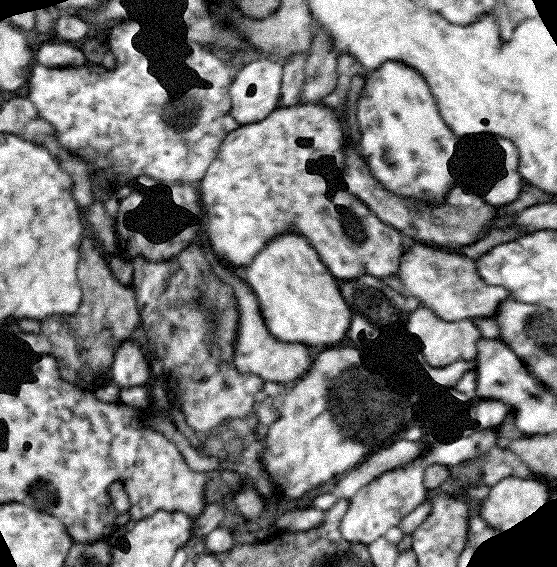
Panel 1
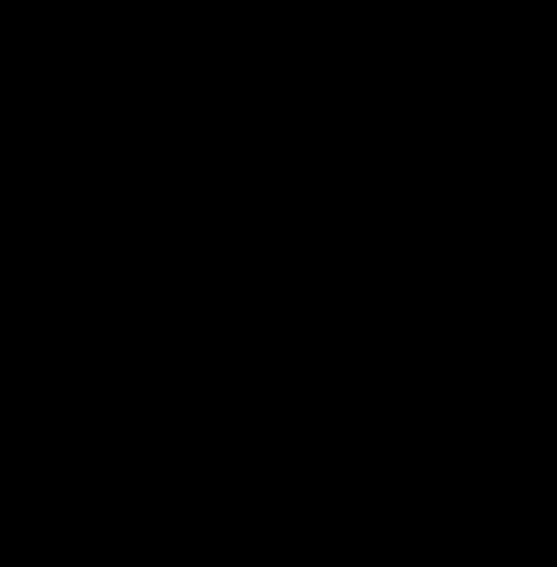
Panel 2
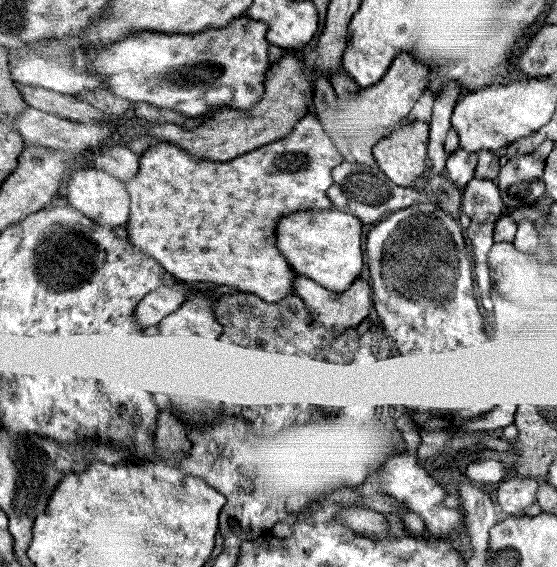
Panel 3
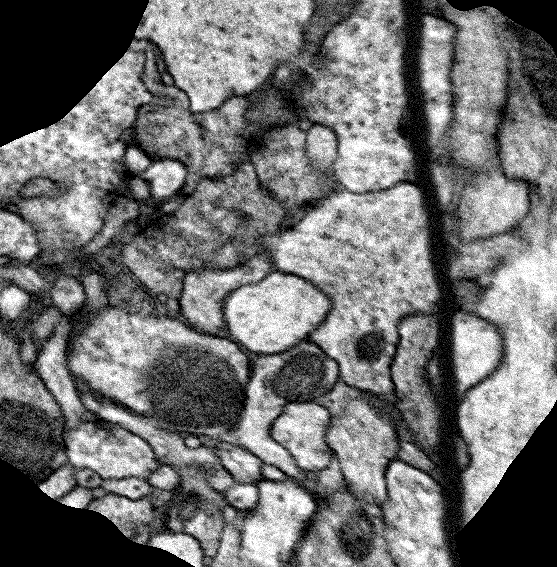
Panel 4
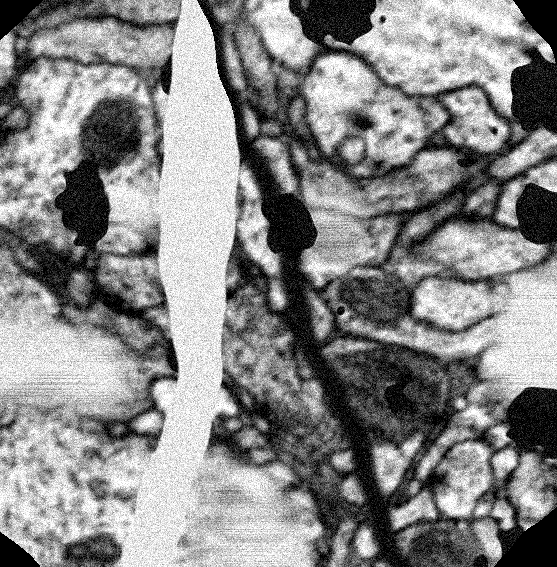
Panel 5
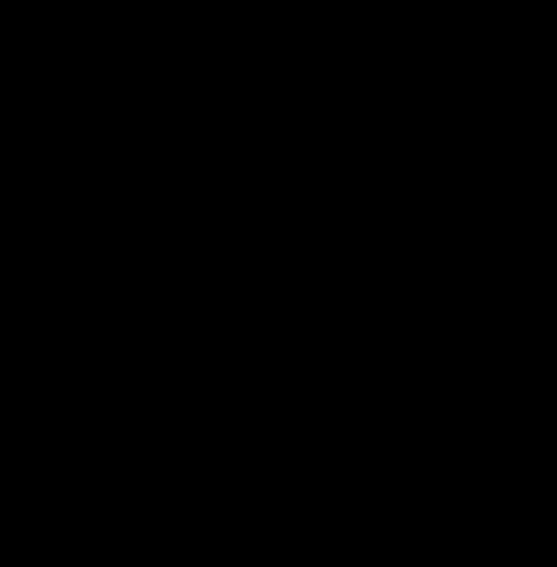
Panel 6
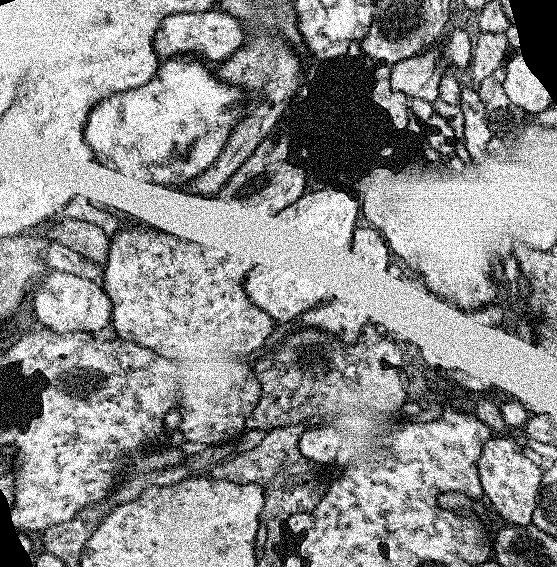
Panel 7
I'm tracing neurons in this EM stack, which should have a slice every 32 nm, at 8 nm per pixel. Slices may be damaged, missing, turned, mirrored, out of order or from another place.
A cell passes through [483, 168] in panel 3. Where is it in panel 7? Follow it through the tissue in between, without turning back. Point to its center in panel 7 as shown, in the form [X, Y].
[449, 90]

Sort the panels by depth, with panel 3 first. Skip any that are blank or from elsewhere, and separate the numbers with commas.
3, 5, 4, 1, 7

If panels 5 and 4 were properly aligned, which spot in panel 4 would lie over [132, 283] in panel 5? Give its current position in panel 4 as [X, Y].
[277, 159]

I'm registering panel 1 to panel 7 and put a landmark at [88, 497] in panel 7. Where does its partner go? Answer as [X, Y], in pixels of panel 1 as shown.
[60, 131]

